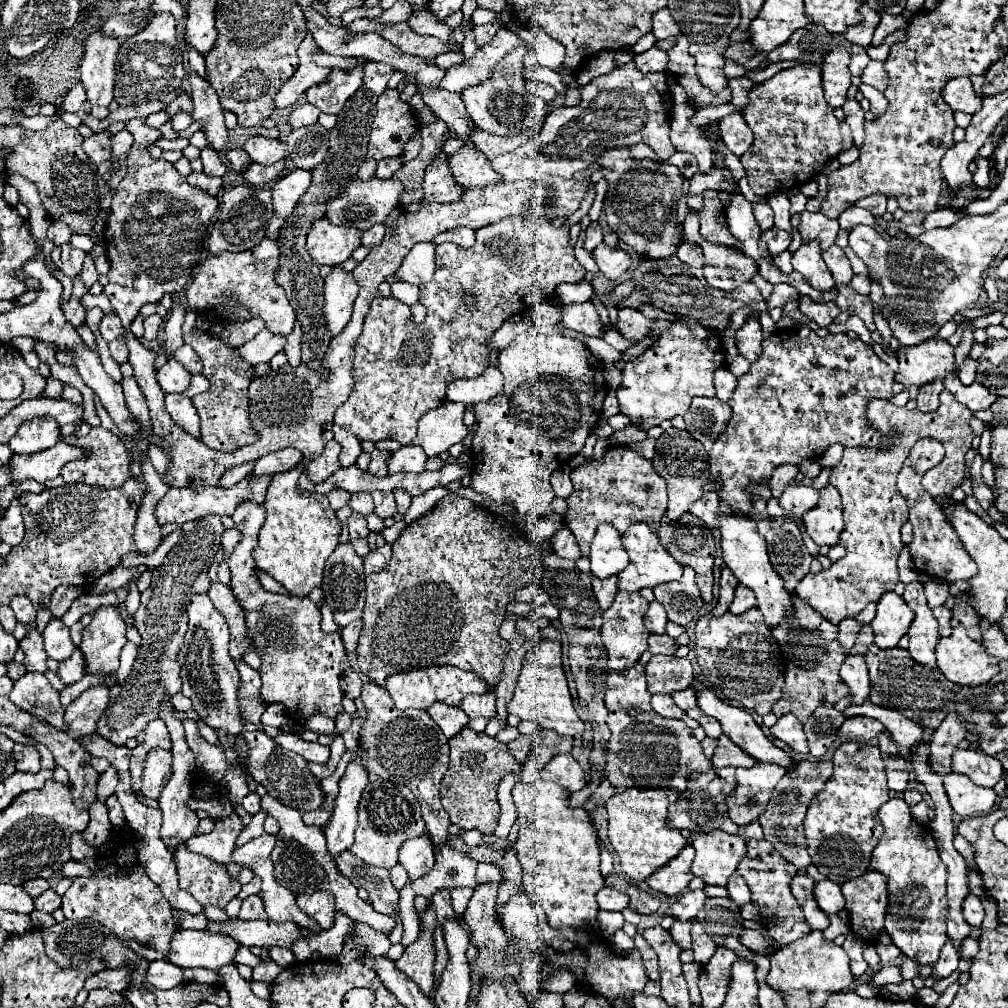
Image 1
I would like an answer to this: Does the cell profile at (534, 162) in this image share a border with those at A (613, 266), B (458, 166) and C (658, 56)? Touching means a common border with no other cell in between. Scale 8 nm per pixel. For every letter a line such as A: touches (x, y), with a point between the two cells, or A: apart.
A: apart
B: touches (496, 171)
C: touches (645, 73)

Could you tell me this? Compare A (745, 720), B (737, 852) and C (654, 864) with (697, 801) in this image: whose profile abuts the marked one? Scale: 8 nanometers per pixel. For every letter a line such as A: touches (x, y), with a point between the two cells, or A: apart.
A: apart
B: touches (715, 829)
C: touches (667, 813)

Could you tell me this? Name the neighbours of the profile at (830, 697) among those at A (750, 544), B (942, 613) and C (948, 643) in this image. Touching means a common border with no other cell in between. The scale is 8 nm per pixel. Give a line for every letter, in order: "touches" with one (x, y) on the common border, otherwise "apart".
A: touches (787, 619)
B: apart
C: apart

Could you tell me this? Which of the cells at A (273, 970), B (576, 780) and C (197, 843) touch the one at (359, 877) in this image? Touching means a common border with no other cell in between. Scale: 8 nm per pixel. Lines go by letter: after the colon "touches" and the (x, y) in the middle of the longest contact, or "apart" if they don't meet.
A: apart
B: apart
C: apart

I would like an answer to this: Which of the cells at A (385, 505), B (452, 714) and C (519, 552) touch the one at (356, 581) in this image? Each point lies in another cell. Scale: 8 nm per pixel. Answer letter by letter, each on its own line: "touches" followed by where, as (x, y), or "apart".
A: apart
B: apart
C: touches (365, 596)

